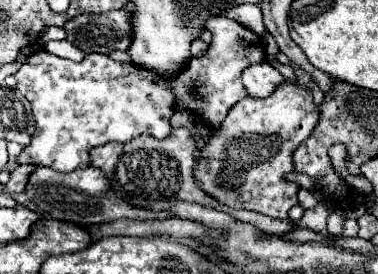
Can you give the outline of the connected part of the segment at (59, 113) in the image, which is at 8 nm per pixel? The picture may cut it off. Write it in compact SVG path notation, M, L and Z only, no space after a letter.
M216 17L208 19L206 27L212 31L212 43L202 57L192 57L190 63L176 75L176 77L162 77L156 71L142 69L134 65L132 61L112 61L108 55L100 53L88 53L80 63L56 57L48 51L34 51L26 63L18 69L16 77L16 89L30 101L32 115L36 121L36 133L32 135L30 145L22 149L18 155L18 163L24 165L46 165L62 173L70 173L78 169L80 165L88 163L88 151L96 145L104 145L108 141L132 141L138 135L152 135L154 139L168 137L170 119L176 111L188 111L196 119L204 121L212 131L220 129L224 117L228 111L246 97L246 89L242 85L240 73L252 65L264 61L264 53L260 47L252 47L258 41L258 35L240 25L234 19L228 17Z

